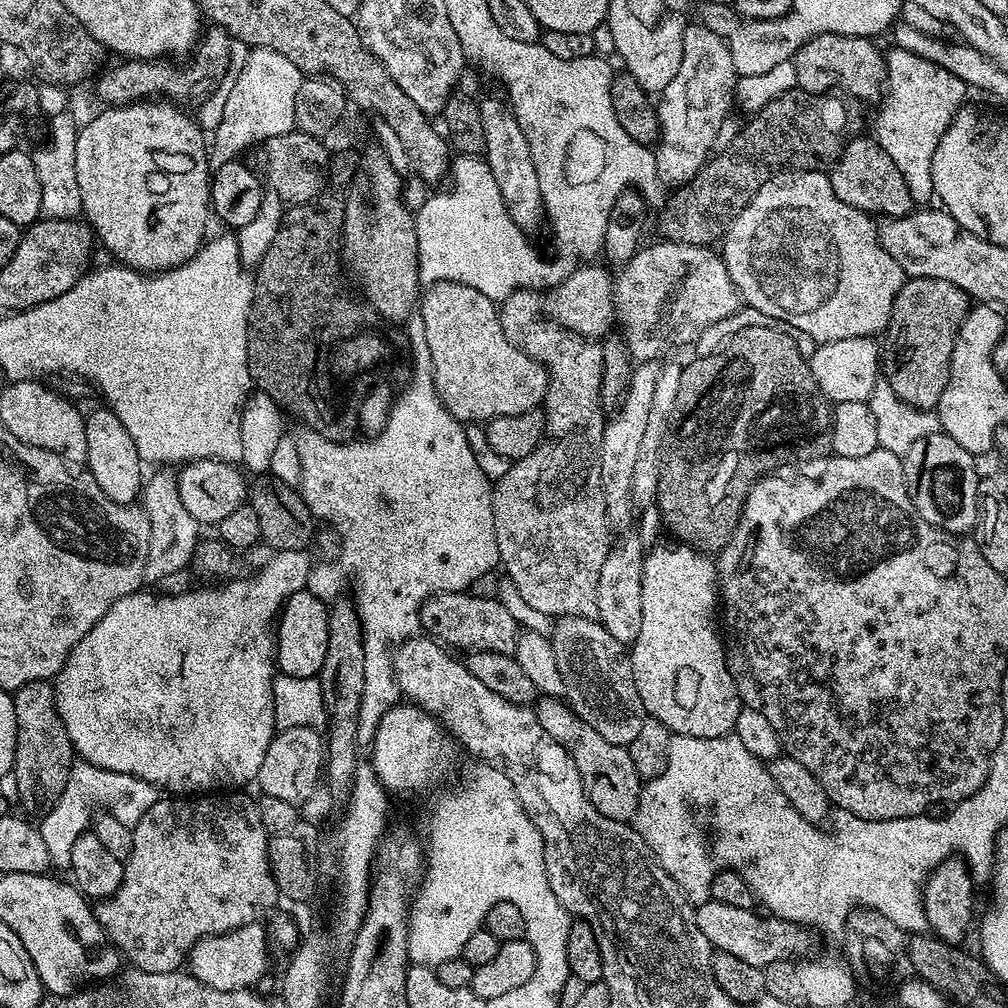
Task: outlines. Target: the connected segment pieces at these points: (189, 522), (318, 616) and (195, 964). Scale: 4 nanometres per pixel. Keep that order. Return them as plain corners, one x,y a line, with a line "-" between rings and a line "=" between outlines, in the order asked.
162,466
155,469
155,472
148,480
143,483
140,495
140,504
144,513
150,518
150,543
147,550
146,565
143,571
144,581
147,585
154,586
156,582
164,580
178,573
187,563
190,564
195,550
200,542
200,525
195,518
186,510
182,500
178,496
177,471
170,466
=
307,590
290,594
274,625
274,659
281,673
290,678
319,677
322,662
326,662
326,642
330,642
330,626
328,625
329,605
=
257,922
247,924
233,932
217,936
203,936
188,952
187,971
198,982
214,990
251,989
264,976
268,968
269,936
265,925

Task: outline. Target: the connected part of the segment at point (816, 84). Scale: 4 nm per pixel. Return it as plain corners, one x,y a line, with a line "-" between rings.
824,33
806,42
797,51
794,63
798,87
804,92
831,93
835,90
857,102
879,101
884,95
888,71
884,65
885,53
875,48
869,37
843,36

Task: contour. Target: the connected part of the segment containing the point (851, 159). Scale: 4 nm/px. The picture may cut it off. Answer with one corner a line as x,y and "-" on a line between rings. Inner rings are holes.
857,134
844,145
839,158
827,173
827,178
834,186
834,194
846,202
846,206
854,206
858,210
875,214
880,218
906,216
913,211
910,190
906,190
906,178
894,166
894,158
882,150
875,139
-
877,212
877,213
876,213

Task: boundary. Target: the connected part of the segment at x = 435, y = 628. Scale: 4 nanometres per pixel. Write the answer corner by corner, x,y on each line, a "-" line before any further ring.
468,590
437,592
420,607
420,627
431,639
453,649
497,652
507,656
513,655
518,635
518,625
505,606
490,595
478,597

